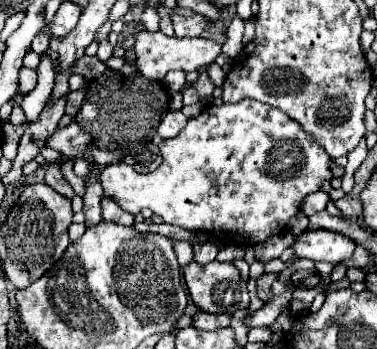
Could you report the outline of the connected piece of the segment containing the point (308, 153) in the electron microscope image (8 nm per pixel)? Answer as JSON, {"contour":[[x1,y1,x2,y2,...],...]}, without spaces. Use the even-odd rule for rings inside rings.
{"contour":[[248,98,236,104,208,104,200,116,188,120,178,136,160,142,160,154,162,164,152,174,138,174,124,162,102,168,104,194,112,196,130,214,148,208,166,224,206,232,216,240,228,240,230,246,256,246,282,234,288,220,300,212,304,196,318,192,324,182,334,178,330,172,332,158,300,124,278,108]]}

